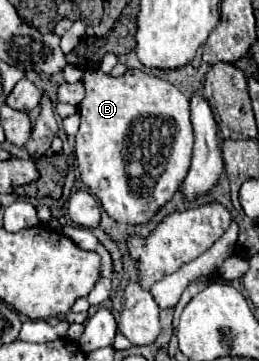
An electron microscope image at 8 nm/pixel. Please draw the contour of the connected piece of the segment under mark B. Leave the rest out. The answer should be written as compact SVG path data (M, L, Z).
M135 68L119 78L107 76L101 70L87 70L83 86L87 94L79 104L81 128L75 136L75 160L81 180L89 192L101 200L103 210L113 220L129 226L143 226L173 198L189 172L193 150L189 98L173 84Z

